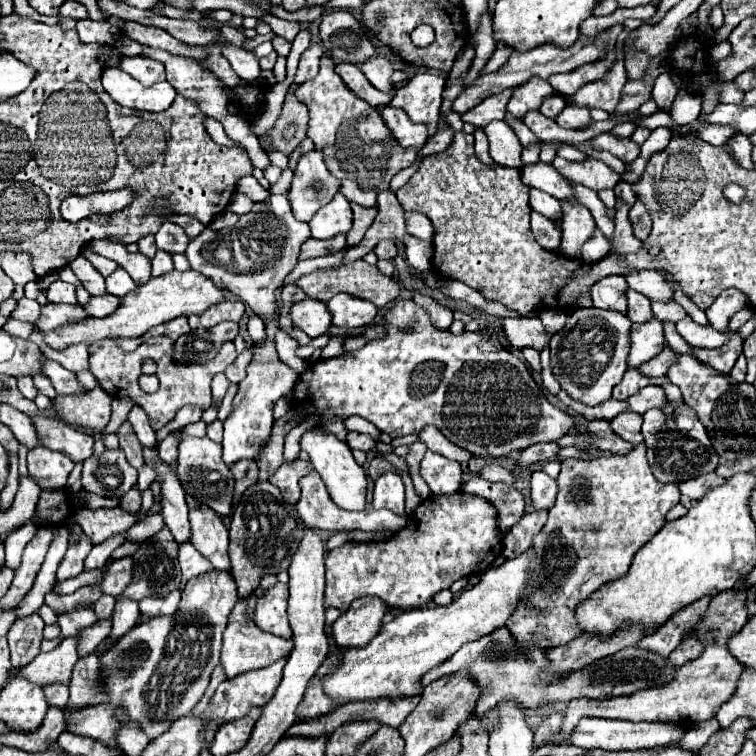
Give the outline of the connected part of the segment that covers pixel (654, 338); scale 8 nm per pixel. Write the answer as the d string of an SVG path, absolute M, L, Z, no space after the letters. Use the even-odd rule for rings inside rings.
M657 318L645 322L643 326L633 324L629 340L631 340L631 350L629 350L627 364L629 368L639 368L643 362L655 358L653 352L661 352L665 348L663 324Z

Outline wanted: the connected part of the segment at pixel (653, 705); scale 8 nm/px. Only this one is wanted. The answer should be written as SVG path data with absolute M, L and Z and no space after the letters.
M709 644L697 660L691 660L677 668L675 680L667 686L655 690L639 690L639 694L631 694L627 698L607 698L607 700L591 700L577 698L567 704L561 732L553 736L551 742L561 744L573 734L577 722L581 718L609 718L609 720L629 720L629 722L675 722L681 726L693 726L695 722L703 722L717 714L719 706L731 698L735 692L739 674L743 666L729 654L727 646Z

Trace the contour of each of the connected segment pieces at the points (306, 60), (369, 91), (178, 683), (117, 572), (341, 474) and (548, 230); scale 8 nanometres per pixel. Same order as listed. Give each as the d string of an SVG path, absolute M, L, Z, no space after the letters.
M319 44L309 46L301 56L301 62L299 62L299 68L297 68L297 74L295 74L293 82L301 86L307 80L313 80L317 76L317 70L319 70L321 56L323 56L323 48Z
M337 64L335 72L343 78L345 86L359 98L363 98L367 104L379 108L379 106L387 106L393 100L393 92L385 94L381 90L377 90L367 78L365 74L359 70L357 64Z
M211 570L203 576L191 578L181 594L179 610L173 616L157 616L137 624L101 656L105 688L113 702L75 712L65 710L69 722L67 730L101 740L107 746L117 746L115 734L119 730L119 722L113 718L113 712L119 704L123 704L129 716L141 724L143 732L151 740L169 730L175 718L189 716L201 700L213 668L219 664L221 636L235 602L237 586L229 572Z
M121 558L107 564L107 572L103 580L97 584L97 588L101 588L103 594L119 596L131 584L131 578L133 578L133 558Z
M311 428L309 432L305 432L305 436L301 438L301 448L309 454L311 464L315 466L315 470L319 472L319 476L323 478L331 500L343 508L343 510L363 510L365 508L365 496L367 496L367 474L365 470L355 462L349 446L341 440L337 440L333 434L319 434L315 432L315 428Z
M539 212L531 214L531 232L535 236L535 240L545 248L545 250L557 250L559 242L561 242L561 234L557 232L557 226L545 218Z

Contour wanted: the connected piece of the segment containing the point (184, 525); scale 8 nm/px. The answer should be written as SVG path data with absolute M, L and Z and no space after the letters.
M143 448L143 456L147 462L153 462L157 466L159 476L163 476L161 480L161 494L163 494L163 516L165 516L165 524L171 530L171 534L175 536L175 540L179 544L189 542L191 540L191 524L187 518L187 502L185 502L185 492L177 480L177 474L169 470L169 466L165 462L155 460L155 452L151 448Z

